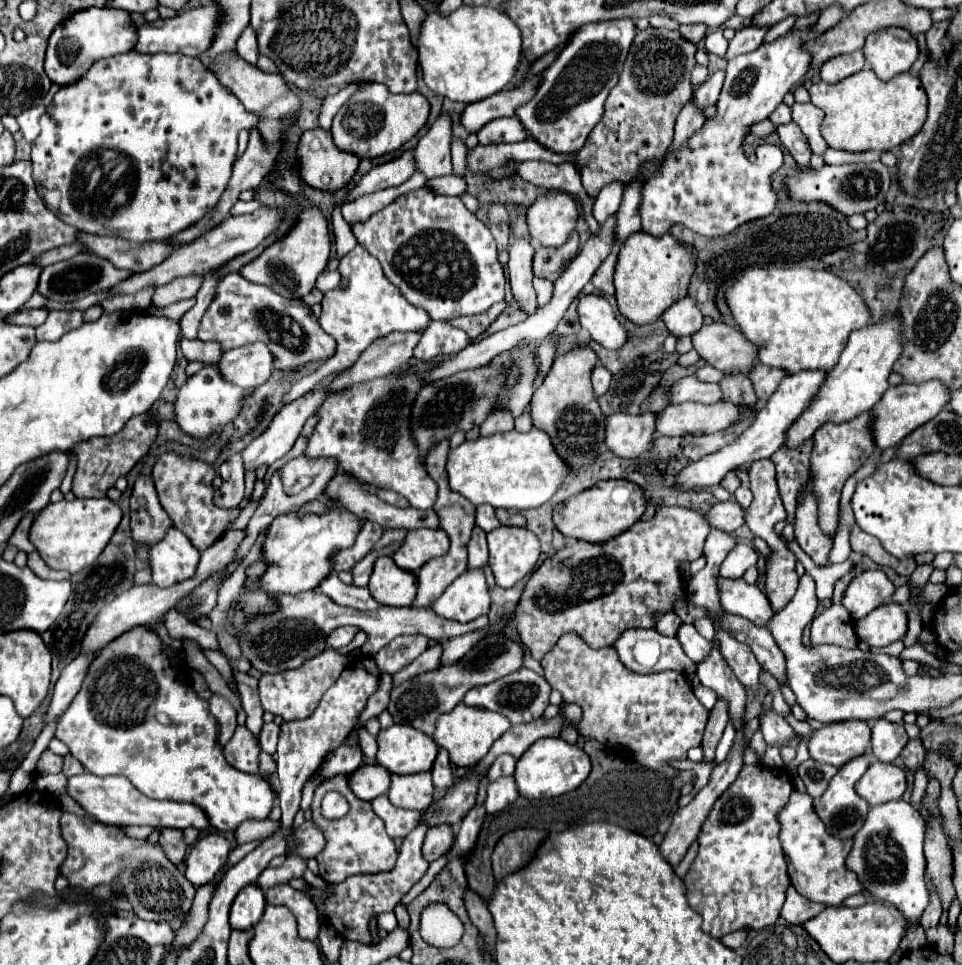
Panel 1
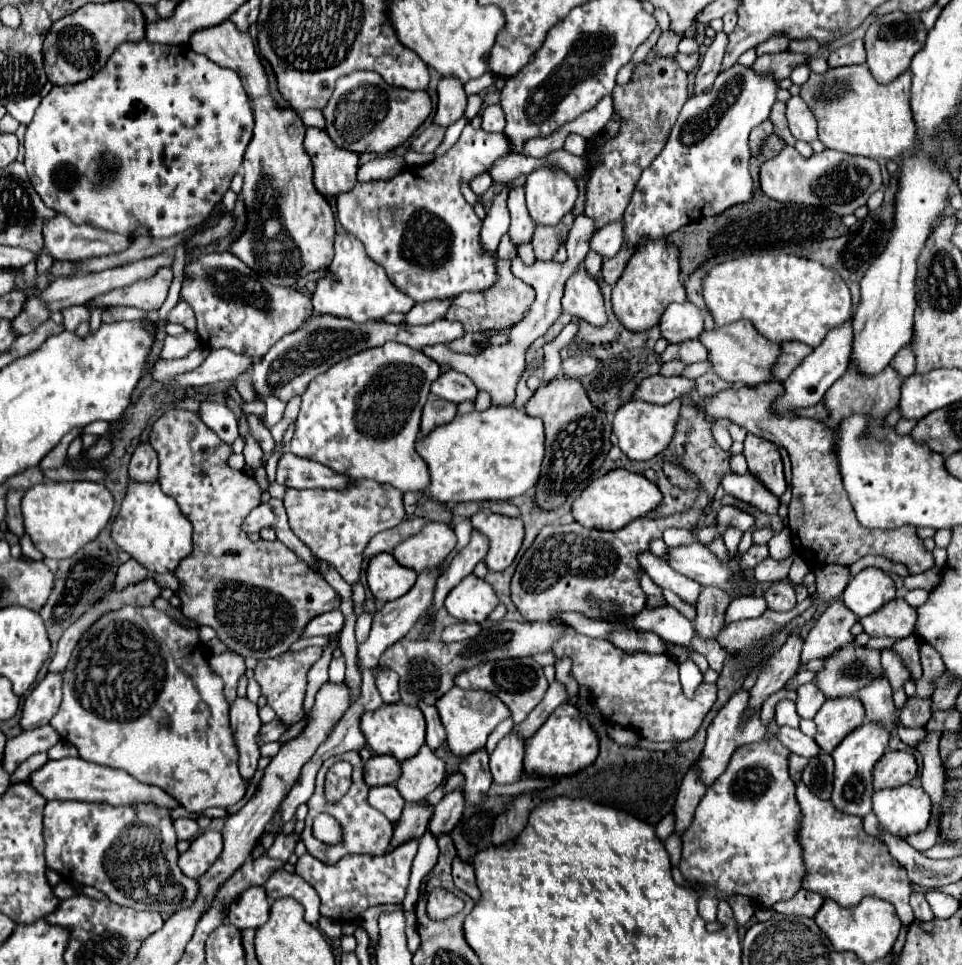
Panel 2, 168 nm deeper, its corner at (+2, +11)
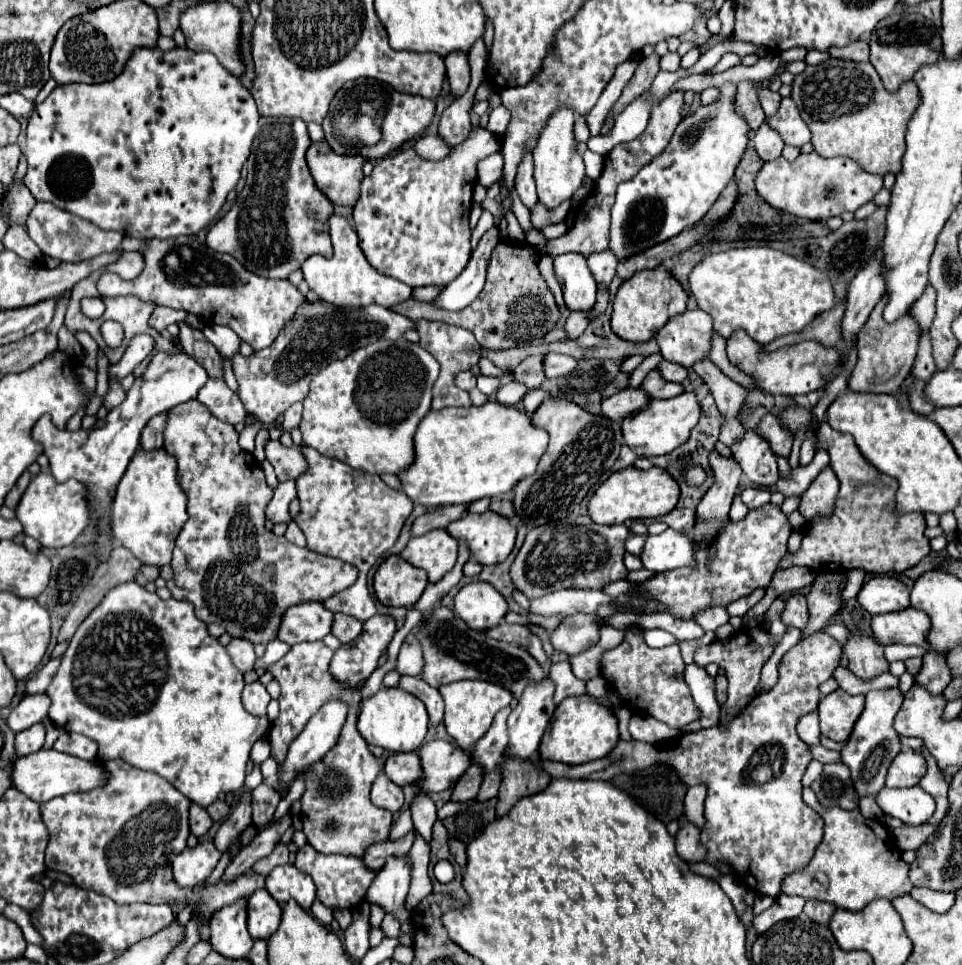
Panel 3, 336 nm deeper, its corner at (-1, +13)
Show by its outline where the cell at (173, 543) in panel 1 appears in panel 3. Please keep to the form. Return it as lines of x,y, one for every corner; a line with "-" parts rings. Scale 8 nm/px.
164,448
138,450
128,464
124,478
118,484
112,504
112,532
118,544
126,546
144,564
164,566
172,560
176,534
180,534
186,514
186,492
178,482
176,458

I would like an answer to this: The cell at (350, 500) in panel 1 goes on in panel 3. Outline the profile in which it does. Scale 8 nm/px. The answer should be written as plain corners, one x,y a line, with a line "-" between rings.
268,440
264,450
266,450
266,458
274,466
280,482
284,482
288,478
294,480
300,476
300,472
306,470
304,456
296,448
286,448
278,440

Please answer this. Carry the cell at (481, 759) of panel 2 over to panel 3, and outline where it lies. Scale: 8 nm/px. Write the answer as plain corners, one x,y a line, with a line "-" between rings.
506,706
506,708
500,710
500,714
496,714
490,730
484,734
484,738
480,738
480,742
476,742
476,746
472,750
474,762
484,766
488,772
498,766
498,760
502,758
502,754
504,754
504,750
508,746
506,718
508,718
510,710
512,708

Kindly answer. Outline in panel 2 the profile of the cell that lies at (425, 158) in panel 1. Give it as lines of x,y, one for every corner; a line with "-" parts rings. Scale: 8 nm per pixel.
441,78
437,92
439,92
439,102
437,102
437,112
433,116
433,124
447,128
463,116
463,110
467,106
467,96
463,84
457,84
457,80
449,78

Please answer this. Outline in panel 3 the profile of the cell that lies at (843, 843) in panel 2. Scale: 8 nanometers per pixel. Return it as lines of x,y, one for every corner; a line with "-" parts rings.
804,788
804,802
824,818
824,838
818,844
810,864
784,878
782,894
830,902
836,908
858,912
876,898
894,900
912,890
912,882
908,880
910,866
902,860
890,832
882,822
878,824
864,818
858,808
824,810
812,788

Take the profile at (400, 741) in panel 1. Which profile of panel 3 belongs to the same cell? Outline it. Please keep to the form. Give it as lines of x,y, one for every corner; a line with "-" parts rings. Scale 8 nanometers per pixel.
398,686
380,688
376,694
362,700
358,714
358,732
370,746
380,746
388,752
414,752
422,746
428,732
428,714
416,696
400,690

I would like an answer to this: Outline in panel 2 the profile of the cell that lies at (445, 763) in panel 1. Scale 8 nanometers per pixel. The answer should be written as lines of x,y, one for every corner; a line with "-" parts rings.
421,704
421,712
427,720
427,746
431,750
439,750
445,744
445,728
439,720
437,708
429,708
427,704

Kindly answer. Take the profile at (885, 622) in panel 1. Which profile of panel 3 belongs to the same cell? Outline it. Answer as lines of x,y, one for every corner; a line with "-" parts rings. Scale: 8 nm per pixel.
906,608
900,612
872,616
870,628
876,642
882,646
888,644
926,646
926,636
930,632
930,618
928,614
916,608

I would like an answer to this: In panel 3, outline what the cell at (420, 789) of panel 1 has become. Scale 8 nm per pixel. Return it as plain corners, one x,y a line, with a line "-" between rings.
444,740
426,742
418,756
424,768
424,780
418,782
422,792
442,792
456,784
456,780
472,766
472,754
456,744

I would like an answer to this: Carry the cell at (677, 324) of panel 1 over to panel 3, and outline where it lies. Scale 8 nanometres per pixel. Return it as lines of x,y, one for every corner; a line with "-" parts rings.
696,308
672,318
656,334
656,342
664,360
676,362
690,370
696,362
710,356
712,334
712,316

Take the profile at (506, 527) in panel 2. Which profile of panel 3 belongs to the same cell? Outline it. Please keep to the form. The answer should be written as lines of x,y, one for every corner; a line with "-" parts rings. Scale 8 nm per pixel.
486,510
484,514
466,514
464,518
448,524
448,534
468,544
470,556
478,564
498,564
508,558
514,548
516,528
508,518

